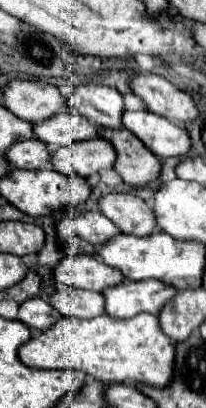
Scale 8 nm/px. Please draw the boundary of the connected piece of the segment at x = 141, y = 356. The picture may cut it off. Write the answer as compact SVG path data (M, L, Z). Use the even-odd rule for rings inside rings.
M139 313L131 319L115 319L115 317L95 317L95 319L59 319L51 329L41 331L41 335L33 337L19 349L19 359L27 367L35 369L77 369L85 371L87 375L97 377L105 383L145 383L151 387L167 387L171 385L173 377L173 363L175 363L175 343L159 329L159 317L151 313Z

